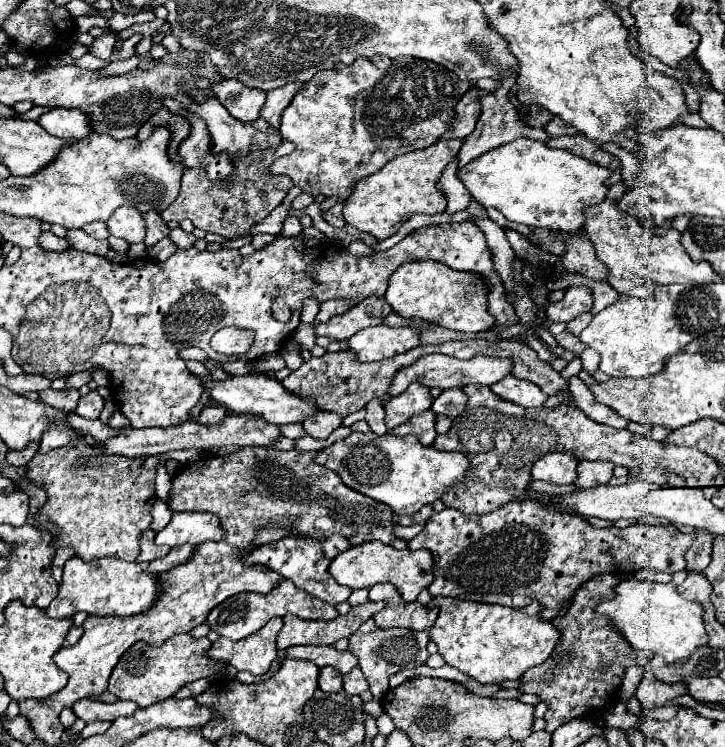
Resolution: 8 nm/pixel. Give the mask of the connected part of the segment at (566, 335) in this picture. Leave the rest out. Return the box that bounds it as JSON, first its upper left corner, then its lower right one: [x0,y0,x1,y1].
[555,332,585,356]

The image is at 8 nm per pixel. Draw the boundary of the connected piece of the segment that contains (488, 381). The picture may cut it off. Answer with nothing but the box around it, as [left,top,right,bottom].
[391,354,513,396]

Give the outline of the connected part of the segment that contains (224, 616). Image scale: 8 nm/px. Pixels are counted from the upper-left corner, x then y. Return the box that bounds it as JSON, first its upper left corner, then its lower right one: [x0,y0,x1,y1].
[207,580,339,640]

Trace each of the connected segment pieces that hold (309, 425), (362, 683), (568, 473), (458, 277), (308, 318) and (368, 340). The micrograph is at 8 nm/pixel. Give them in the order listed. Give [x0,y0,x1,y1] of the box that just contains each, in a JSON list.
[[303,410,341,440],[343,666,369,696],[531,452,577,484],[385,260,495,332],[300,298,320,324],[349,326,421,362]]

